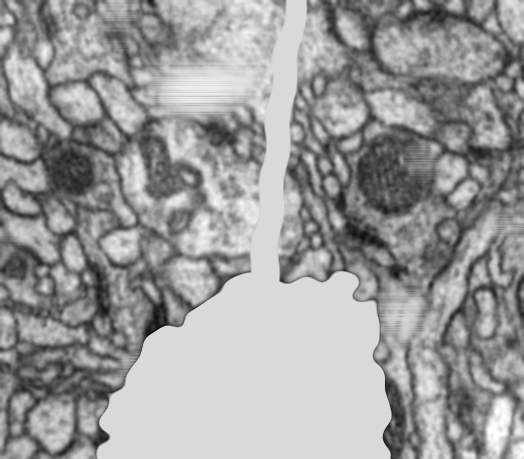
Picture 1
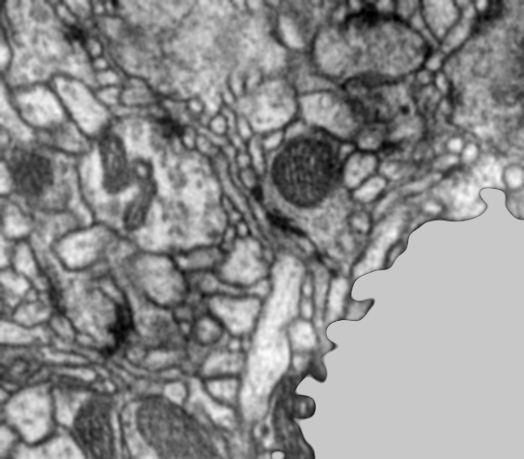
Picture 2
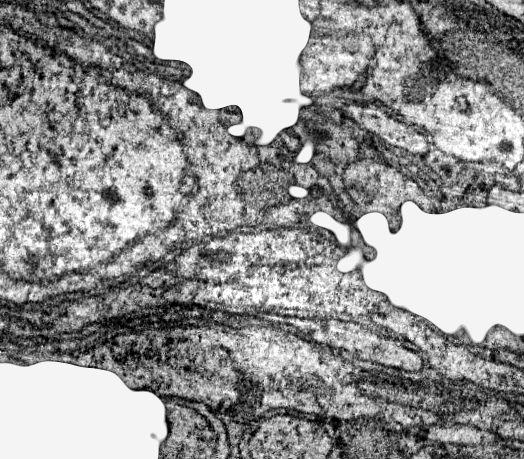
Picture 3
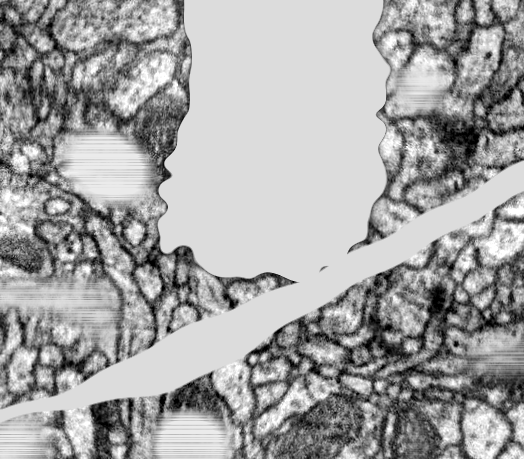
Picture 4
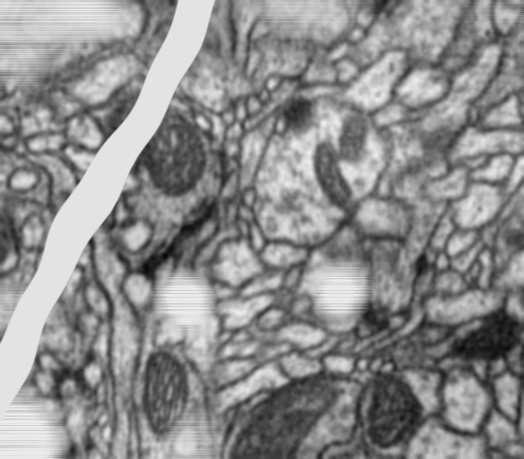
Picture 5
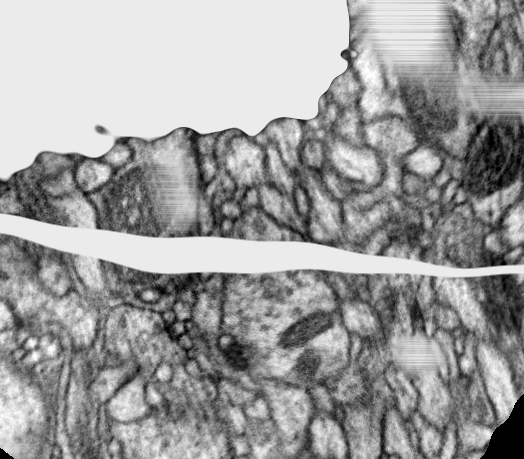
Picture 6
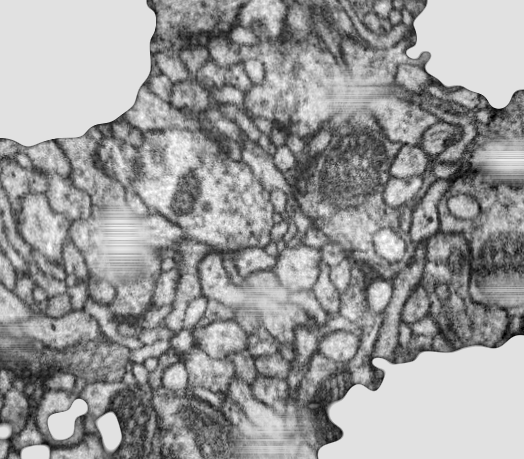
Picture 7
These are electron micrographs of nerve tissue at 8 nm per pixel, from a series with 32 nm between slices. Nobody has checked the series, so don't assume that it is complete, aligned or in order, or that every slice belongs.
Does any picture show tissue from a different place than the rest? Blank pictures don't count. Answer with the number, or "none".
3

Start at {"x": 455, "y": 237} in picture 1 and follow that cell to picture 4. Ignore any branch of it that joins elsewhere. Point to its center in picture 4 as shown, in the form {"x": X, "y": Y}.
{"x": 119, "y": 213}

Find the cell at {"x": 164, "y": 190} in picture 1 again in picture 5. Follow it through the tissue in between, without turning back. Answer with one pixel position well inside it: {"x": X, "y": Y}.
{"x": 305, "y": 184}

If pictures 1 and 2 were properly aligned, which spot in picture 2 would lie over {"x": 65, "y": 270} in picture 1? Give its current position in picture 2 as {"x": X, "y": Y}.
{"x": 13, "y": 275}

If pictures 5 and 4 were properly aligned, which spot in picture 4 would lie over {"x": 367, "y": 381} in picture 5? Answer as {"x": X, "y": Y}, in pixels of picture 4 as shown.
{"x": 386, "y": 407}

